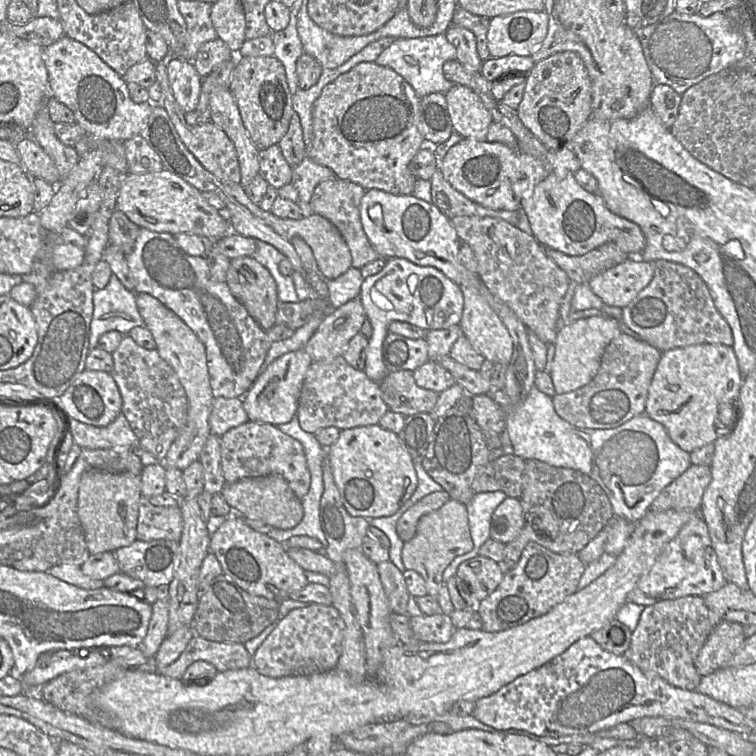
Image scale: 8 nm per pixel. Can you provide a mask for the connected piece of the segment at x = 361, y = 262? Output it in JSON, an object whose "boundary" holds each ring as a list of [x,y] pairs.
{"boundary":[[[335,177],[320,182],[314,189],[310,200],[313,214],[331,222],[346,242],[351,254],[351,267],[361,269],[364,265],[381,257],[370,245],[360,220],[360,202],[365,193],[361,186]]]}

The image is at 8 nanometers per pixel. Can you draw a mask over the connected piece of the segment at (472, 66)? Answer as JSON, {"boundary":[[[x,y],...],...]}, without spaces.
{"boundary":[[[451,24],[444,34],[456,50],[456,60],[468,69],[479,72],[483,62],[478,56],[473,33]]]}

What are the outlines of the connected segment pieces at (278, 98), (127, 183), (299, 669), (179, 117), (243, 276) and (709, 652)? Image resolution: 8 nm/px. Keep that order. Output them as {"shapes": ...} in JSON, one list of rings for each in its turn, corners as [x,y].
{"shapes":[[[[274,56],[237,57],[229,90],[237,104],[243,125],[258,150],[277,145],[286,134],[294,112],[285,70]]],[[[166,169],[147,173],[125,173],[122,176],[116,207],[140,228],[155,232],[172,235],[192,233],[210,240],[217,240],[233,232],[227,219],[208,204],[198,189]]],[[[311,603],[291,610],[253,656],[252,665],[263,675],[280,678],[305,676],[337,668],[341,655],[344,622],[332,605]]],[[[162,60],[156,63],[156,81],[159,82],[163,91],[161,105],[167,110],[167,113],[174,125],[182,142],[188,150],[195,156],[200,164],[216,178],[223,183],[240,184],[240,170],[238,165],[237,154],[232,141],[224,131],[217,127],[212,121],[189,125],[185,119],[185,113],[177,104],[173,91],[169,84],[167,73],[167,61]]],[[[252,256],[230,259],[225,283],[263,330],[275,325],[279,304],[276,283],[257,260]]],[[[721,620],[714,627],[695,659],[698,674],[705,677],[724,668],[745,639],[742,625]]]]}

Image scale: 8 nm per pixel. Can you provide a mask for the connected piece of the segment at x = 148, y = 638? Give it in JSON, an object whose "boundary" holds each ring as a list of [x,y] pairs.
{"boundary":[[[158,599],[152,604],[147,633],[138,647],[148,659],[155,657],[161,643],[168,636],[168,613],[167,599]]]}

